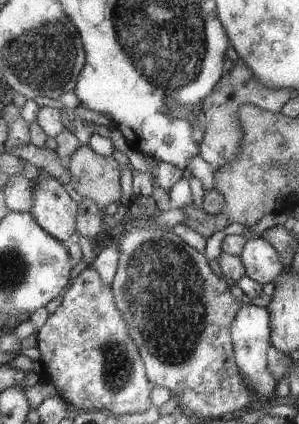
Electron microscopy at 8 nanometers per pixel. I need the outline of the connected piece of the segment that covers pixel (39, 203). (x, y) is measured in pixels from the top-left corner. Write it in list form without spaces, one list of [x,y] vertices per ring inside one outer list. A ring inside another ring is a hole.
[[[38,171],[33,190],[34,206],[31,214],[38,224],[56,240],[71,243],[78,231],[79,203],[71,198],[64,182]]]

